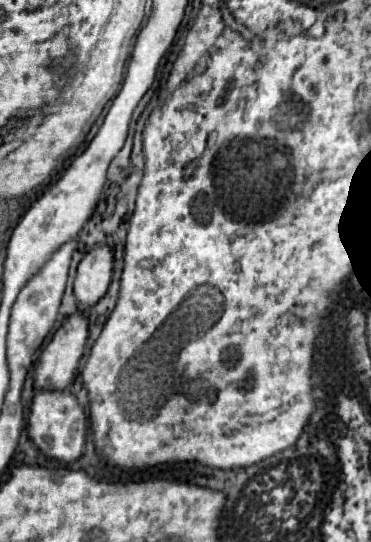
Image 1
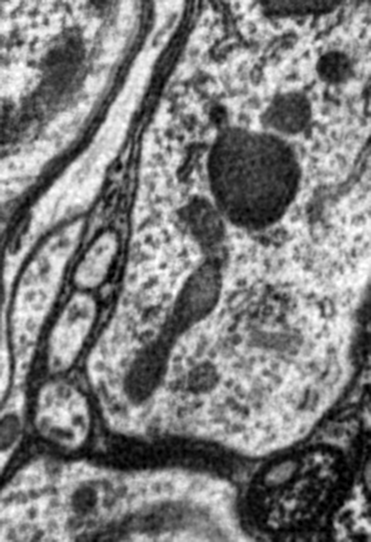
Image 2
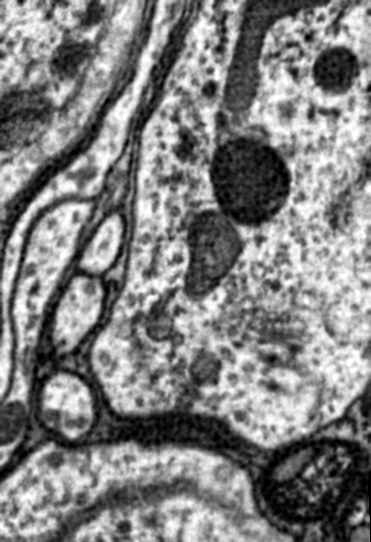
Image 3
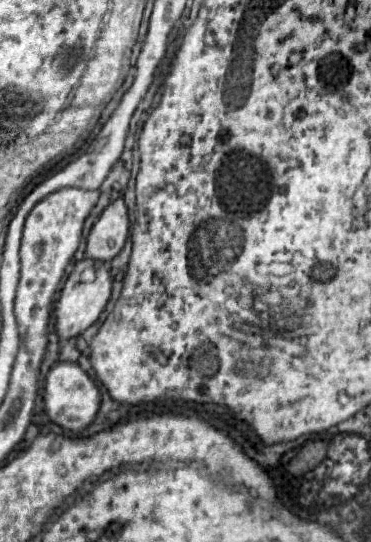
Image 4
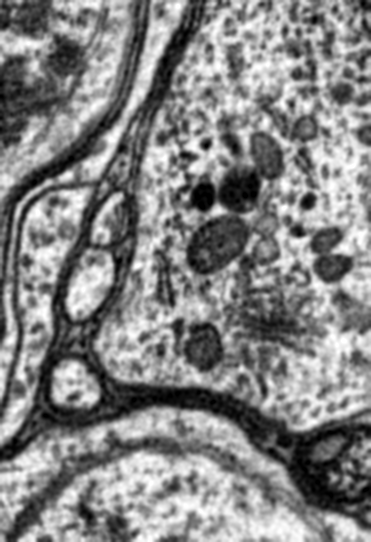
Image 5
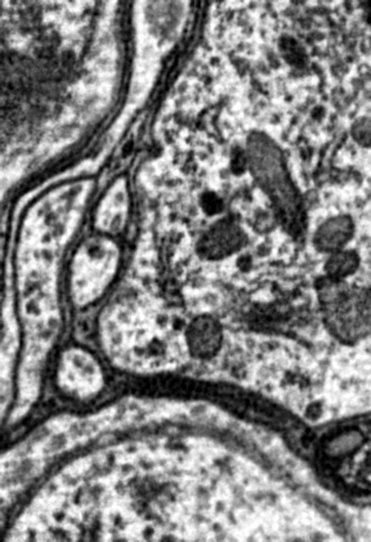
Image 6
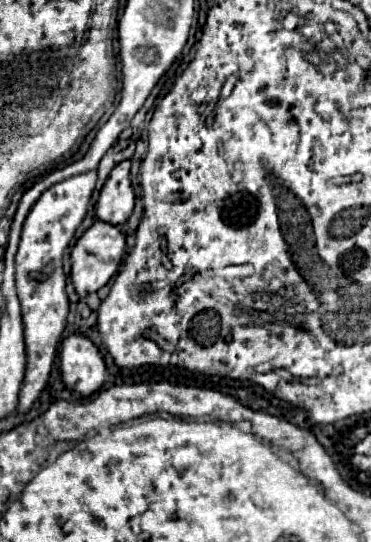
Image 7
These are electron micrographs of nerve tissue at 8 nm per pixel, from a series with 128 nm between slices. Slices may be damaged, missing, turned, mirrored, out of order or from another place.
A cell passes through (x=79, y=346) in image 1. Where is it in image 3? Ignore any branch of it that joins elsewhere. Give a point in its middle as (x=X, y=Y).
(x=79, y=311)

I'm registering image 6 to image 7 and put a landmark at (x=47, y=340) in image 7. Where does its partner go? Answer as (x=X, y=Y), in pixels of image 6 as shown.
(x=47, y=340)

